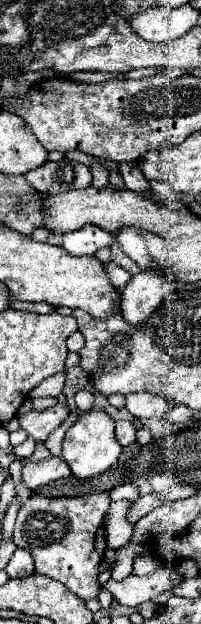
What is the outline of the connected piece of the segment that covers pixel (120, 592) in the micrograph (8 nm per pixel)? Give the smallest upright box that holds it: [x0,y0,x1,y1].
[104,566,184,606]

